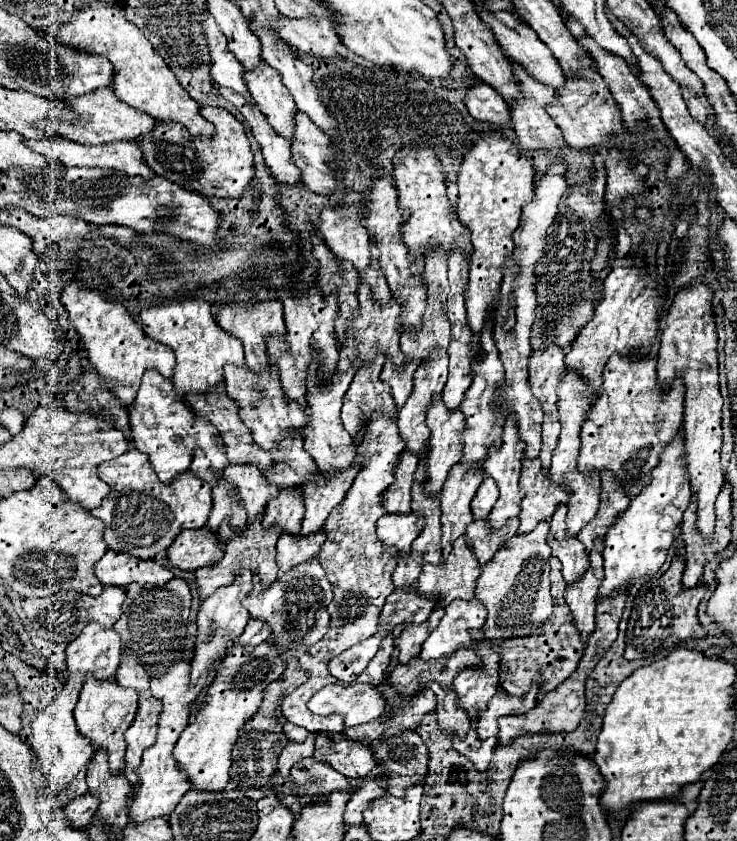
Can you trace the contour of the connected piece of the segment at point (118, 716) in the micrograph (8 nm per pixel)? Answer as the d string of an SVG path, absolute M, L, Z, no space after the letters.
M89 677L79 693L79 703L75 707L75 721L79 733L89 739L95 749L105 749L109 753L111 775L119 775L125 765L125 739L123 733L131 725L137 711L137 693L133 689L123 689L115 681L95 681Z

